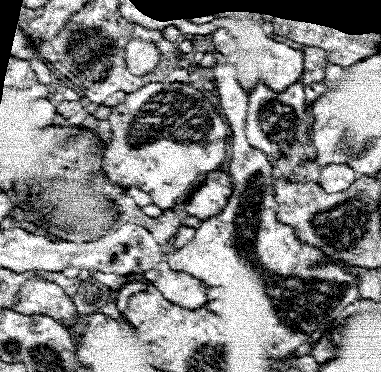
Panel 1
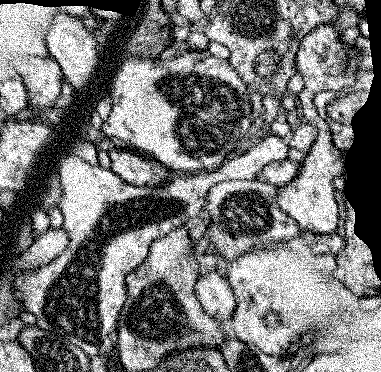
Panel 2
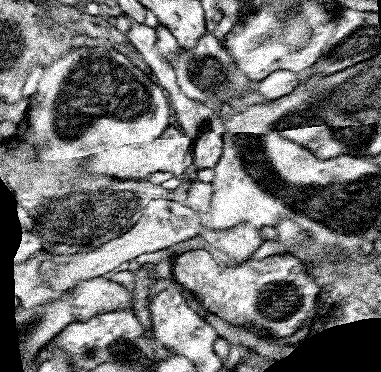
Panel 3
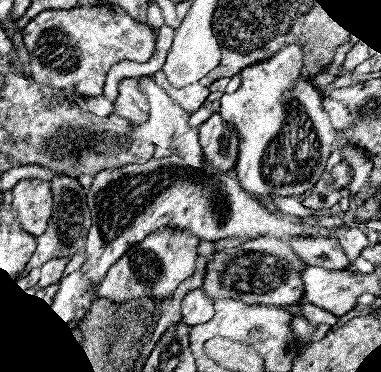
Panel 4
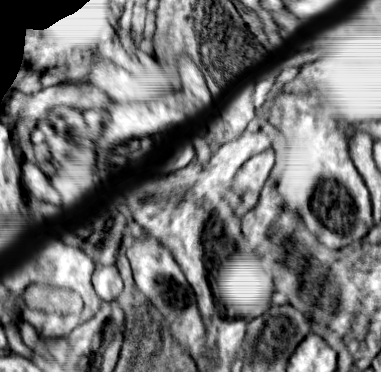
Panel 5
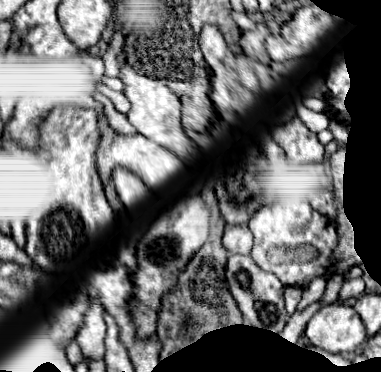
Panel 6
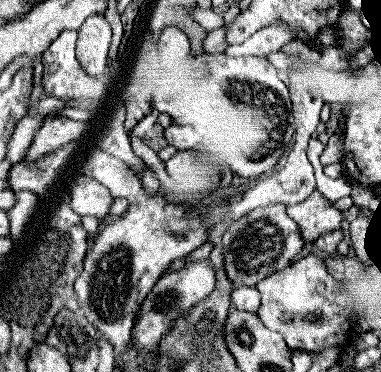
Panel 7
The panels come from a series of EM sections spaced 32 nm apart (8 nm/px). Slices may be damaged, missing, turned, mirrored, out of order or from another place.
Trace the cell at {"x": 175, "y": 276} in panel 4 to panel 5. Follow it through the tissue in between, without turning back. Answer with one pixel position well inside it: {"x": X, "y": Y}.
{"x": 155, "y": 272}

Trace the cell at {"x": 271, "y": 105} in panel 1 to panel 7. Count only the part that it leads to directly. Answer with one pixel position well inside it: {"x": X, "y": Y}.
{"x": 266, "y": 239}

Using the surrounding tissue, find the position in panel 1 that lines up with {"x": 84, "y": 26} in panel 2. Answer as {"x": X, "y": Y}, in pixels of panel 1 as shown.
{"x": 4, "y": 232}

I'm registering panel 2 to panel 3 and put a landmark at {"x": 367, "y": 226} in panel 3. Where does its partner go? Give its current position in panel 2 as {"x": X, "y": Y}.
{"x": 54, "y": 319}

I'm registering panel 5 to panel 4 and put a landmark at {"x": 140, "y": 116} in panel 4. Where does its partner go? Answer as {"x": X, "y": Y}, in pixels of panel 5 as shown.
{"x": 244, "y": 174}

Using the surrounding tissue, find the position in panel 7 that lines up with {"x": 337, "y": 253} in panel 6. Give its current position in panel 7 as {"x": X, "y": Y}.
{"x": 350, "y": 320}

